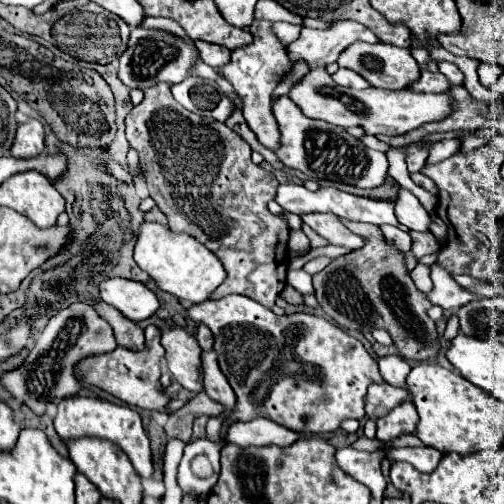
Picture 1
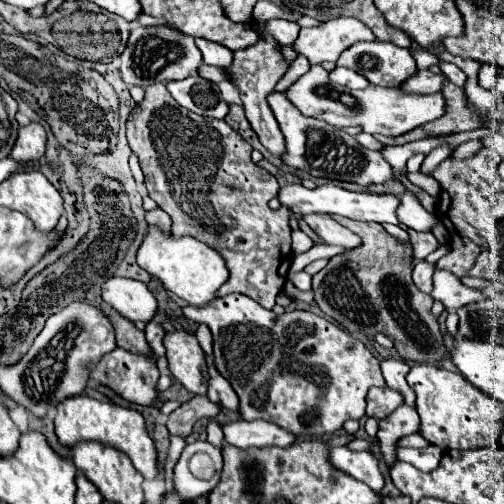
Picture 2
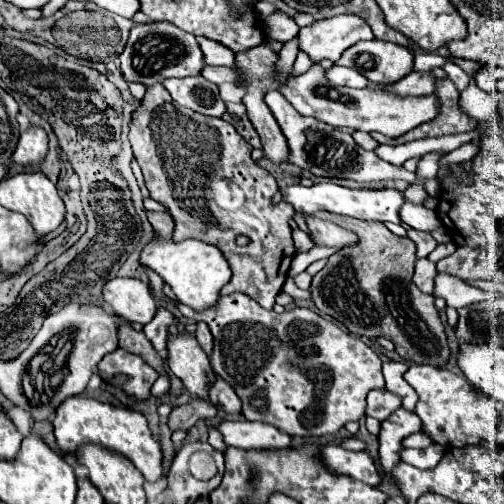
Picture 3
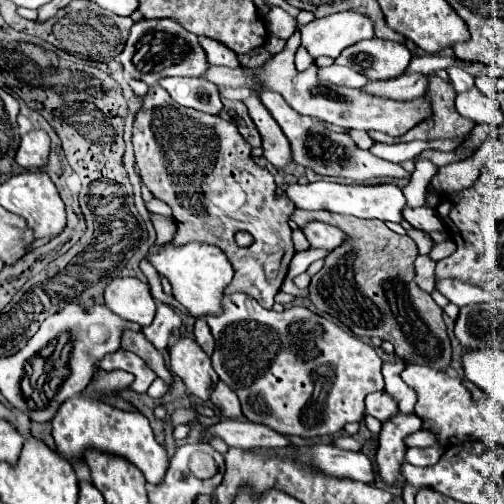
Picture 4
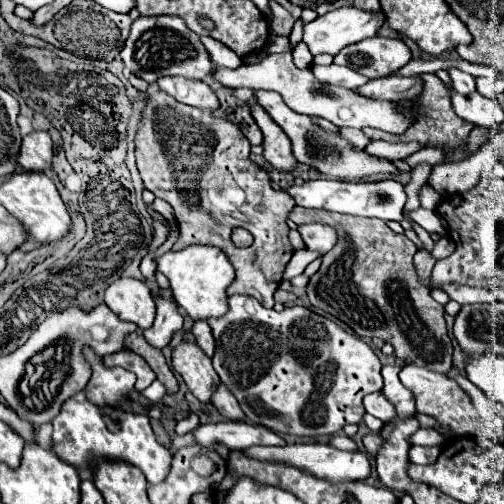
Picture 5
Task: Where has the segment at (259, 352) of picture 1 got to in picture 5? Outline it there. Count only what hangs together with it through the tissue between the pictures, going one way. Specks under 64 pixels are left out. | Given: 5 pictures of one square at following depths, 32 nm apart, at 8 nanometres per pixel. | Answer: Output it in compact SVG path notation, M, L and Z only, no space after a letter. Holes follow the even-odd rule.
M230 296L230 310L216 320L208 320L214 328L216 352L212 366L222 384L236 396L246 418L278 434L294 436L330 436L346 424L358 424L364 416L362 398L382 390L380 360L372 348L358 336L348 334L332 320L318 316L302 306L290 306L282 312L264 308L252 296Z

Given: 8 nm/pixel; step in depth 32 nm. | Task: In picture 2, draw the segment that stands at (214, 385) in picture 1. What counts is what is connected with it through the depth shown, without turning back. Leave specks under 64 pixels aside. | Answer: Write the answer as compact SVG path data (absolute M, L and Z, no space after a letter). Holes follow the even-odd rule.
M206 356L208 360L208 366L210 366L210 380L208 380L208 398L214 402L214 404L220 404L222 408L230 410L230 412L238 412L238 396L236 392L232 390L232 386L228 384L228 380L224 380L214 364L212 364L212 356Z

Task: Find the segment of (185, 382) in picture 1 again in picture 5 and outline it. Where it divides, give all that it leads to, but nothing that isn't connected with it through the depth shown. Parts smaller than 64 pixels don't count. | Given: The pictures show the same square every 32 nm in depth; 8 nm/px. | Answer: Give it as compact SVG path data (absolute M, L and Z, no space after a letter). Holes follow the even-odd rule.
M182 342L172 352L172 368L184 378L188 390L204 404L220 386L220 378L214 372L210 358L192 342Z

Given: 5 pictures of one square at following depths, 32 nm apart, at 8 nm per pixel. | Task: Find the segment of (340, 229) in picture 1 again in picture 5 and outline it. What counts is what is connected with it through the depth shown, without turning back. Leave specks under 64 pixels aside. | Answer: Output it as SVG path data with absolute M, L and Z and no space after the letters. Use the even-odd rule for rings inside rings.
M302 224L302 226L298 226L298 232L300 232L302 240L304 240L306 250L312 250L312 252L324 254L336 242L334 230L324 226L324 224Z

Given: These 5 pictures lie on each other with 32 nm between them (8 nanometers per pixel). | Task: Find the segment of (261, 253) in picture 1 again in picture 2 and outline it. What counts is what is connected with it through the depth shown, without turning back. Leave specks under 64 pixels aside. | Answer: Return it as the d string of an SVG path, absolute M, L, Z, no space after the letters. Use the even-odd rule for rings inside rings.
M162 82L146 90L144 100L132 110L126 128L130 148L140 160L150 198L172 218L172 236L192 236L216 248L226 260L230 278L216 296L238 292L272 310L276 296L286 284L292 262L292 238L288 226L292 211L283 205L277 210L268 206L268 202L278 194L280 186L270 172L252 162L252 146L224 120L204 118L176 104Z

